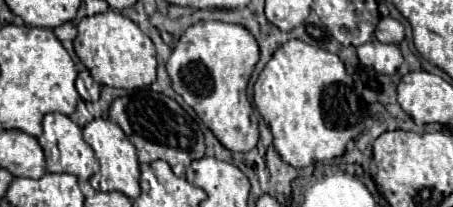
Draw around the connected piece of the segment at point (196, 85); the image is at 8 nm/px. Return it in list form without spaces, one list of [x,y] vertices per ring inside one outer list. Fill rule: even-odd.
[[[201,20],[189,26],[167,60],[173,90],[197,112],[215,138],[233,152],[249,152],[259,140],[259,132],[251,122],[251,104],[245,96],[257,62],[259,46],[255,36],[245,26],[217,20]]]

